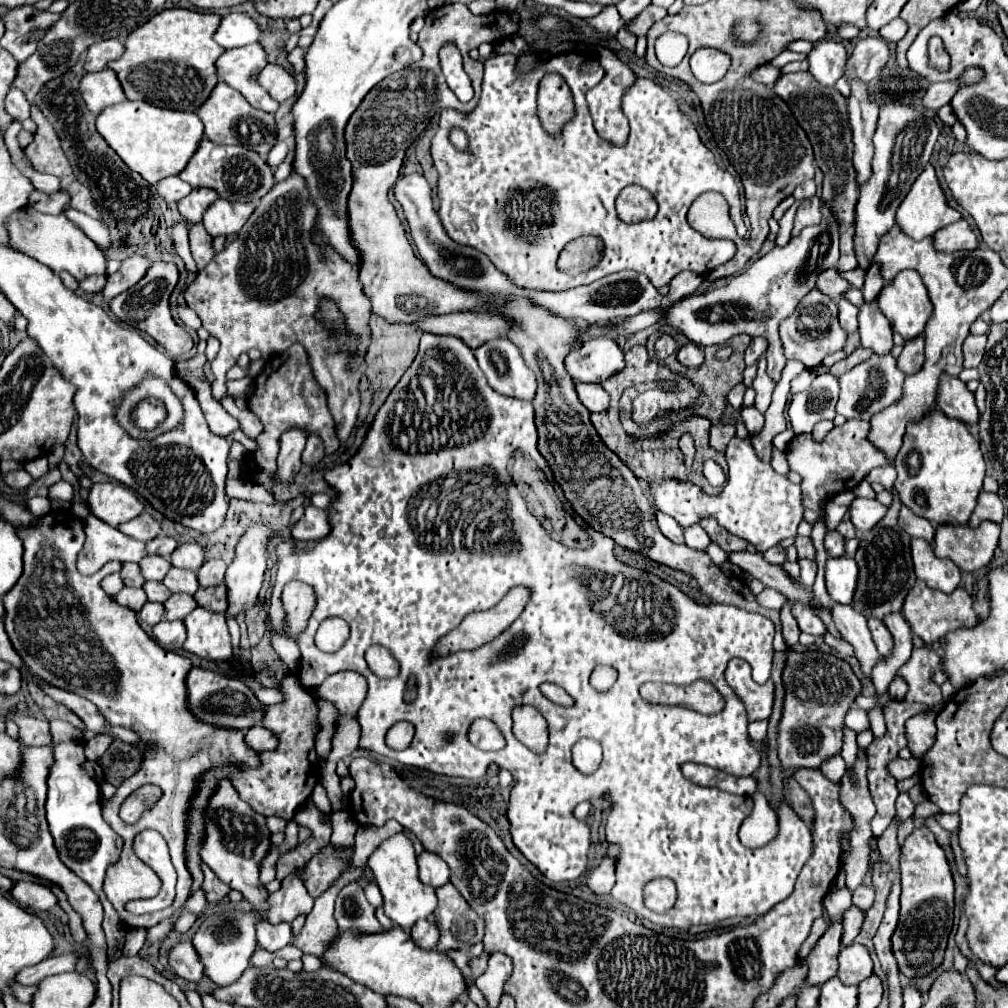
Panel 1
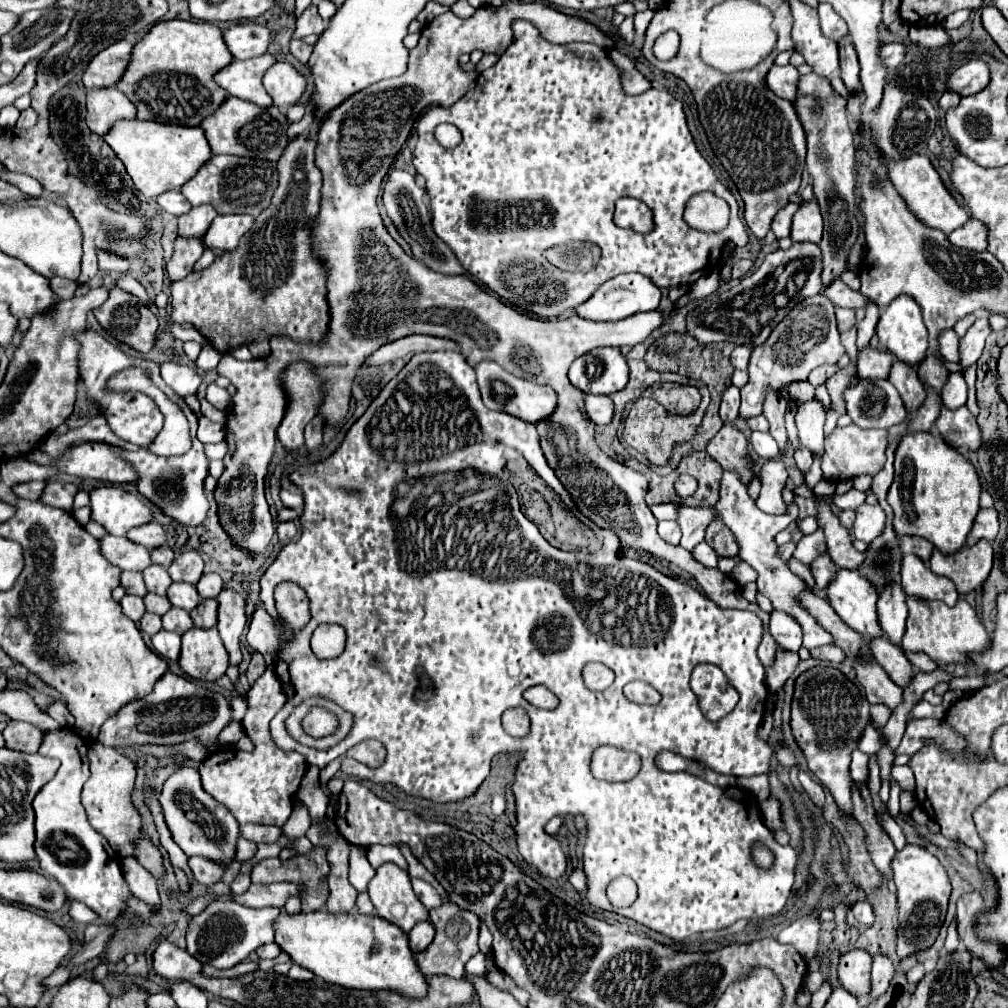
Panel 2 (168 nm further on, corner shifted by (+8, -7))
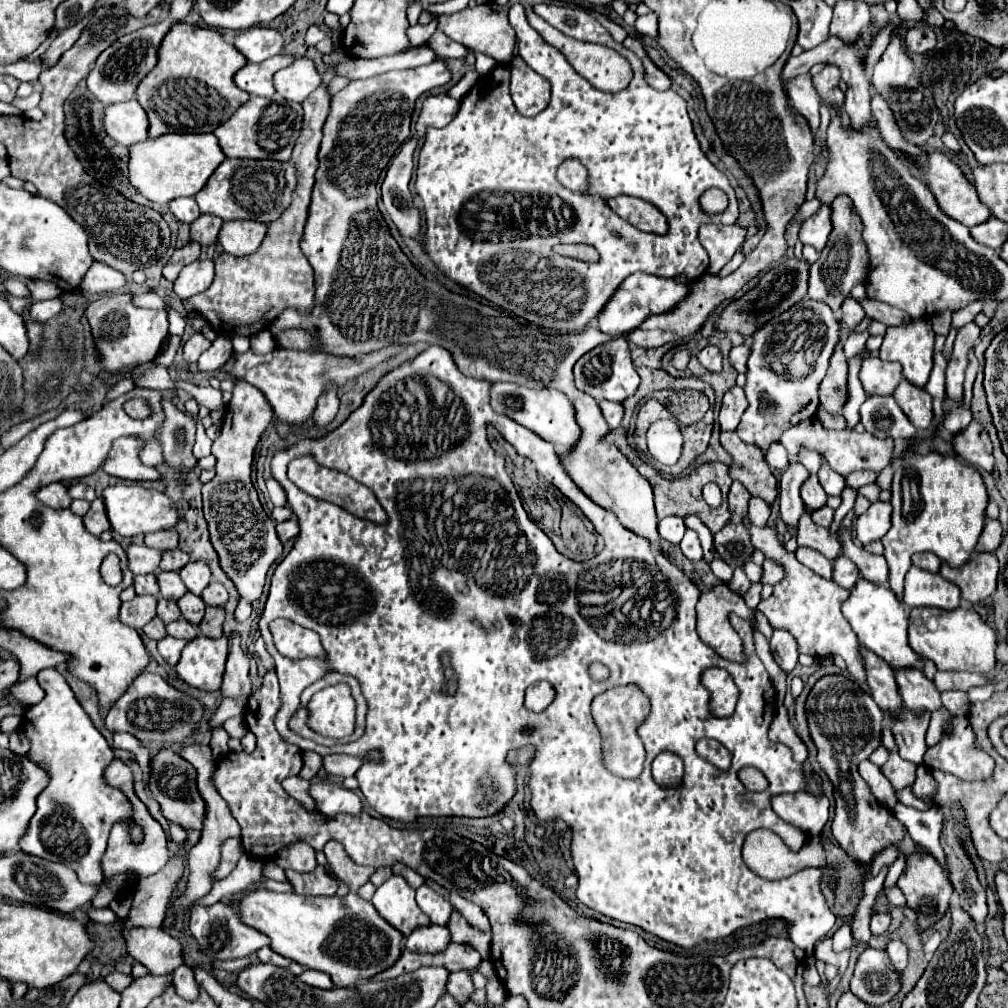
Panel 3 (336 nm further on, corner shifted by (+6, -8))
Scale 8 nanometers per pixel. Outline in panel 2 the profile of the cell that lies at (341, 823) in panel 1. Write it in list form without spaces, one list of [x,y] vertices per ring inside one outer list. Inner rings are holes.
[[[216,900],[206,906],[204,912],[192,918],[186,944],[192,956],[200,956],[202,962],[208,962],[216,970],[228,970],[248,958],[262,944],[274,942],[274,920],[280,914],[280,908],[246,908],[238,902],[222,902]]]

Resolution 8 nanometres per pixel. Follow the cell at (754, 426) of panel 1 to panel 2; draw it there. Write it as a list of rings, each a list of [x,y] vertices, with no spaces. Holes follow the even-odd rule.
[[[754,430],[752,436],[750,436],[750,444],[752,444],[752,448],[756,450],[756,454],[762,456],[762,458],[766,458],[766,460],[776,458],[778,452],[780,452],[776,440],[774,440],[768,432],[758,432],[758,430]]]

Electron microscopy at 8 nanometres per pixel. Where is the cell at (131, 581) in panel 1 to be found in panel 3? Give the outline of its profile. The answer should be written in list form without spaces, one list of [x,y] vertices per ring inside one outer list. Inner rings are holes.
[[[148,573],[148,575],[138,575],[134,577],[134,589],[138,595],[160,595],[160,587],[156,581],[156,573]]]

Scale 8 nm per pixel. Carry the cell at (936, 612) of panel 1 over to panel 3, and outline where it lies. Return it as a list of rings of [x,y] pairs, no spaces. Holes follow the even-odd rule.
[[[916,607],[910,611],[910,647],[936,663],[938,671],[990,673],[996,667],[996,633],[974,609],[944,611],[936,607]]]

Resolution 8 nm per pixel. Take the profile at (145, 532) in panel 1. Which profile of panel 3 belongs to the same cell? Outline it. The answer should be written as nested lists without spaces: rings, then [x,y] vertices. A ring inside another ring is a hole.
[[[166,529],[166,531],[148,533],[148,535],[144,537],[144,543],[146,543],[148,547],[160,549],[160,551],[176,549],[176,547],[178,547],[178,533],[176,533],[176,529]]]

